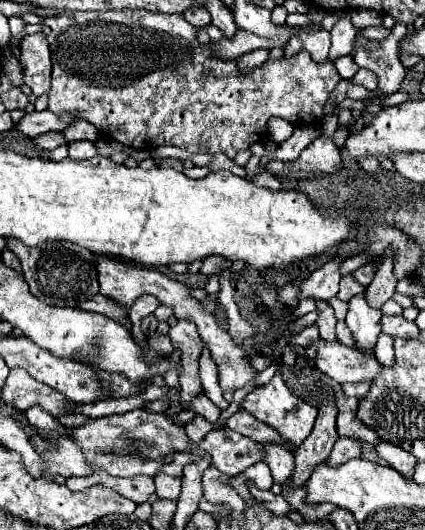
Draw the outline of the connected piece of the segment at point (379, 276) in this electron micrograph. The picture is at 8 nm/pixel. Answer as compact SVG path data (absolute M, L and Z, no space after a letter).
M389 251L389 253L385 253L385 257L383 257L383 261L375 273L375 279L365 289L367 291L367 303L371 307L381 307L395 293L395 285L397 285L397 277L393 273L393 255Z

